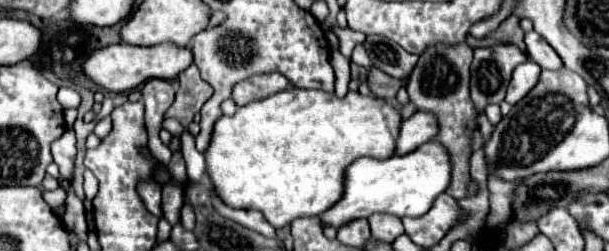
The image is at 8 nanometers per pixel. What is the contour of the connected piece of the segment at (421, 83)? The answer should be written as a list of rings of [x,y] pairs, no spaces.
[[[437,42],[419,56],[419,62],[409,78],[409,98],[419,110],[435,112],[439,118],[439,134],[437,142],[441,142],[453,162],[453,180],[447,188],[447,194],[459,200],[466,197],[469,186],[469,136],[477,130],[477,110],[473,108],[473,100],[469,100],[469,66],[473,60],[473,50],[461,42],[461,44],[445,44]]]

